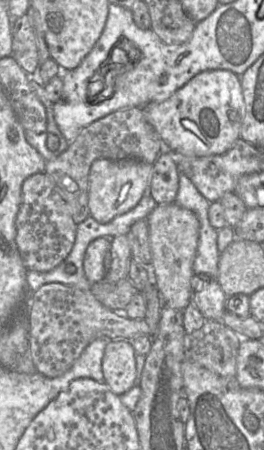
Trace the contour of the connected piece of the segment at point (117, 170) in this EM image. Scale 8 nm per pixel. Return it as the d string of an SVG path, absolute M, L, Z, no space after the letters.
M126 158L122 160L96 159L89 172L89 210L99 223L106 224L134 208L150 186L153 164Z

